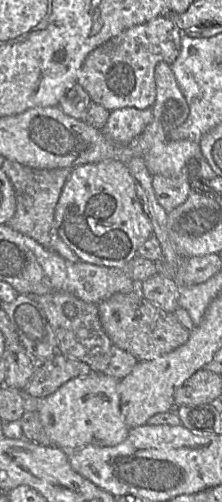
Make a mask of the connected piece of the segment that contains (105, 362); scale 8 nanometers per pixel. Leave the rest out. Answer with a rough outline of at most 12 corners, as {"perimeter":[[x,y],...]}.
{"perimeter":[[33,296],[57,352],[121,380],[139,363],[103,330],[98,306]]}

